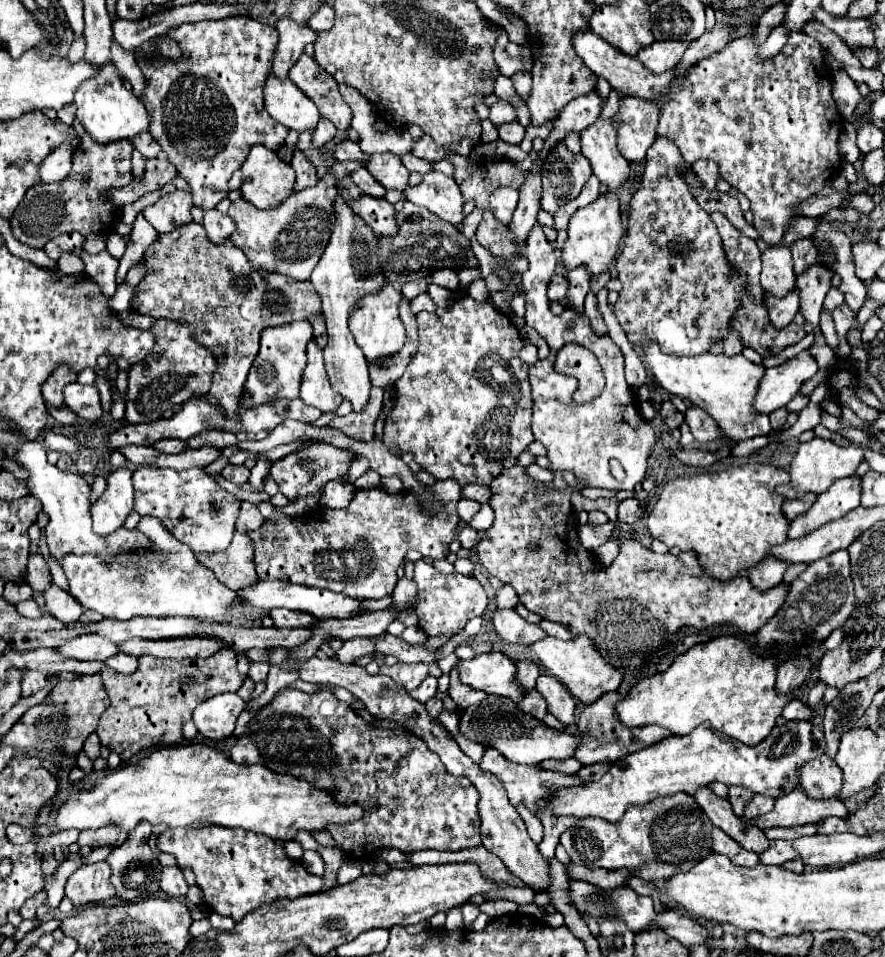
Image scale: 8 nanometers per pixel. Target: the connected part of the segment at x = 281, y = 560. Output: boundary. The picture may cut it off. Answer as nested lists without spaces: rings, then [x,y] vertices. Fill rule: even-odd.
[[[444,479],[436,481],[430,491],[444,503],[440,513],[426,511],[408,491],[390,495],[376,487],[356,491],[346,509],[328,509],[328,521],[312,519],[308,523],[296,523],[294,519],[284,519],[276,525],[266,521],[260,531],[250,533],[256,573],[260,579],[320,587],[356,599],[390,597],[396,585],[396,569],[408,549],[416,549],[430,559],[444,559],[450,553],[448,543],[454,539],[454,531],[460,523],[456,513],[460,485],[454,479]],[[348,553],[352,553],[352,565],[344,561]]]

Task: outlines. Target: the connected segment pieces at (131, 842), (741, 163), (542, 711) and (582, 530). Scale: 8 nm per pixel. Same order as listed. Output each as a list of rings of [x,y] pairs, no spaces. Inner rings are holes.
[[[140,823],[130,835],[128,839],[110,851],[110,855],[106,857],[106,863],[110,865],[112,869],[112,877],[110,877],[110,883],[112,887],[116,889],[116,897],[128,901],[128,903],[138,903],[138,901],[144,901],[148,897],[154,897],[160,887],[158,887],[158,881],[160,881],[160,863],[156,861],[156,857],[152,855],[150,847],[148,847],[148,837],[152,833],[152,825],[148,823]]]
[[[580,29],[580,33],[572,37],[572,47],[576,49],[576,55],[584,61],[584,65],[598,77],[604,77],[618,93],[642,97],[648,101],[660,101],[662,113],[658,135],[674,141],[682,151],[682,157],[690,165],[698,159],[714,159],[720,165],[722,179],[726,179],[734,189],[750,199],[750,211],[754,213],[754,227],[758,235],[768,245],[776,245],[780,243],[790,217],[798,215],[794,213],[794,205],[820,193],[824,189],[824,183],[840,171],[842,161],[838,153],[838,135],[844,121],[838,115],[832,99],[832,71],[828,69],[822,47],[816,39],[806,33],[790,33],[784,49],[776,57],[760,63],[756,59],[758,47],[750,39],[752,33],[754,29],[750,29],[744,37],[730,41],[712,57],[702,59],[686,73],[684,79],[678,79],[674,69],[662,75],[650,73],[636,61],[636,57],[620,53],[616,47],[608,45],[602,37],[596,37],[588,29]],[[642,81],[662,81],[660,85],[664,85],[664,89],[662,93],[650,91],[650,85]],[[640,85],[644,85],[646,89],[642,91]]]
[[[536,689],[524,693],[524,697],[518,701],[518,709],[536,717],[538,721],[544,721],[544,725],[548,725],[550,729],[564,729],[564,725],[548,713],[548,703],[540,695],[540,691],[536,691]]]
[[[608,521],[604,525],[592,525],[592,523],[584,523],[578,527],[578,537],[582,541],[582,545],[588,549],[588,551],[596,551],[600,545],[604,545],[612,533],[614,533],[614,527],[616,523]]]

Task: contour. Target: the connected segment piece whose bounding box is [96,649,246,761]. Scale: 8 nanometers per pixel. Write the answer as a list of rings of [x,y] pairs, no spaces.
[[[220,649],[206,659],[154,659],[140,657],[138,669],[132,675],[120,675],[108,667],[102,669],[102,683],[110,695],[110,707],[102,713],[98,723],[100,743],[116,751],[122,761],[128,761],[150,745],[180,745],[182,725],[190,721],[198,703],[226,691],[238,691],[246,681],[236,669],[236,653]]]

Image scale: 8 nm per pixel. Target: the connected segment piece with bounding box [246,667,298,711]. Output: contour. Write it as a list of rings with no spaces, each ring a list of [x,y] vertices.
[[[270,667],[268,679],[266,679],[266,683],[268,683],[268,685],[266,685],[266,691],[264,691],[258,699],[248,701],[246,711],[254,711],[254,709],[260,709],[260,707],[268,705],[278,691],[282,691],[284,687],[290,687],[296,679],[298,679],[298,675],[296,675],[294,671],[284,671],[284,669],[280,669],[280,667]]]

